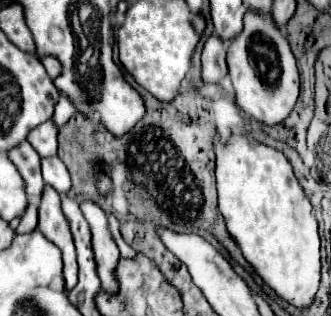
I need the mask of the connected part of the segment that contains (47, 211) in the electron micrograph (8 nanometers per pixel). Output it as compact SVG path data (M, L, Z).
M52 186L44 188L42 204L38 210L38 228L52 244L56 244L60 248L62 260L64 260L66 288L72 290L72 280L78 278L76 250L74 250L68 220L64 218L64 212L60 210L60 194L56 190L52 190Z

